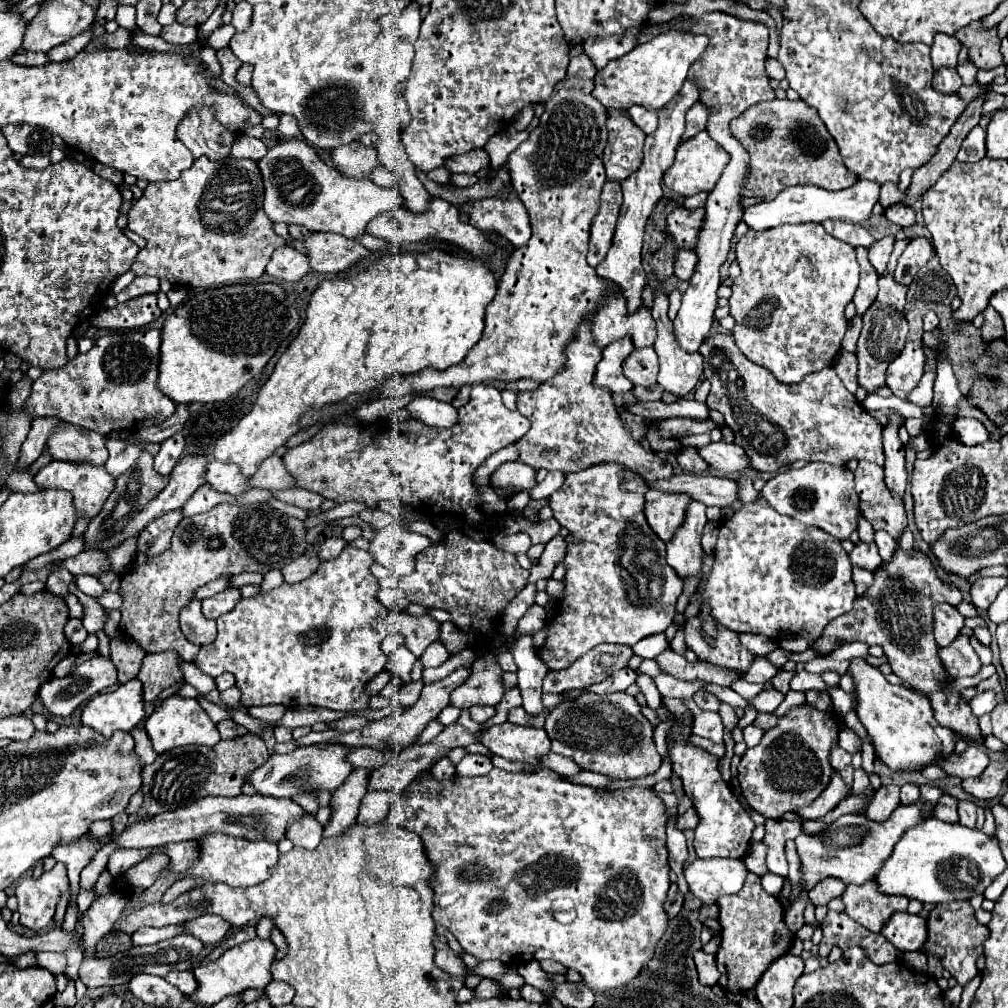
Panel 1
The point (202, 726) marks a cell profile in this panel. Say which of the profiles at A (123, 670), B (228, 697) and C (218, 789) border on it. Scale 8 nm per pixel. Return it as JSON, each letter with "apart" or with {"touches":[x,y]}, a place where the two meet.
{"A":"apart","B":"apart","C":{"touches":[190,745]}}

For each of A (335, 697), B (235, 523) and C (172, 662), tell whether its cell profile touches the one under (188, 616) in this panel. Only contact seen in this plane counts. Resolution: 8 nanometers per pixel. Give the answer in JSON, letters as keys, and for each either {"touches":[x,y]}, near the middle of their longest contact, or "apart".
{"A":{"touches":[216,635]},"B":{"touches":[180,627]},"C":"apart"}

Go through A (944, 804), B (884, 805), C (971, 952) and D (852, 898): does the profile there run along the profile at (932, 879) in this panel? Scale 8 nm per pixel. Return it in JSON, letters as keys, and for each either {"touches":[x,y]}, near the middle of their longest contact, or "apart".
{"A":{"touches":[943,820]},"B":"apart","C":{"touches":[952,900]},"D":{"touches":[887,894]}}

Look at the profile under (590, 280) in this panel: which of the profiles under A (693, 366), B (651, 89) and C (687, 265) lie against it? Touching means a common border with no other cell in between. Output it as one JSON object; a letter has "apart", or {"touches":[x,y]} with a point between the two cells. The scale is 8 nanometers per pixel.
{"A":{"touches":[655,326]},"B":{"touches":[596,98]},"C":"apart"}

